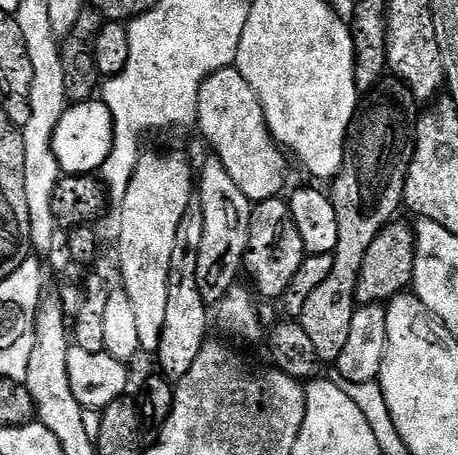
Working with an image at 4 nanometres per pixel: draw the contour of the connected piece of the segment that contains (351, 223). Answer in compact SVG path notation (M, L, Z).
M386 77L364 96L353 124L349 126L341 171L331 180L331 186L333 186L331 198L335 205L335 217L339 217L339 245L332 253L331 274L317 286L315 293L311 293L311 297L307 297L307 302L303 305L303 313L299 316L299 322L304 332L311 337L322 364L336 364L339 353L343 353L343 348L347 345L347 336L351 334L351 317L359 306L357 286L363 257L367 257L367 249L371 249L371 241L375 241L375 237L386 225L394 222L396 215L393 214L399 209L402 210L405 182L413 160L415 120L418 115L419 104L407 84L396 77Z

